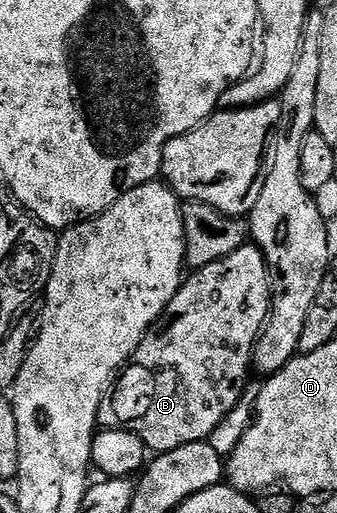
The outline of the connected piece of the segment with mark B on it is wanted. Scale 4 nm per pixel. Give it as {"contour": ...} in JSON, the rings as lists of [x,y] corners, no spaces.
{"contour":[[[241,247],[220,261],[212,261],[212,265],[197,268],[191,275],[172,297],[161,319],[142,338],[130,362],[117,376],[108,399],[113,426],[136,433],[150,453],[206,441],[221,419],[244,399],[246,378],[252,375],[254,347],[270,318],[272,276],[260,248]]]}

